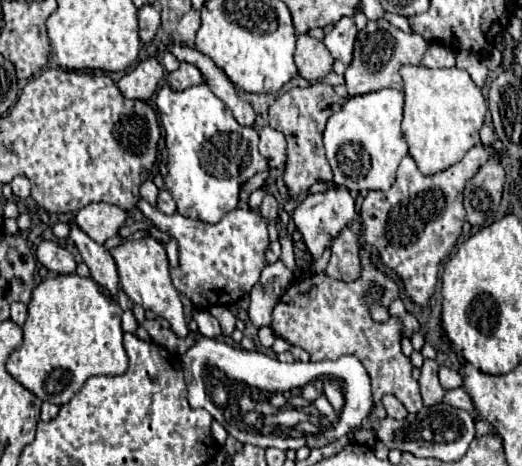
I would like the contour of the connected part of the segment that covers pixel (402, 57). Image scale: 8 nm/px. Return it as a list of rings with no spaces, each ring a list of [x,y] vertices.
[[[384,18],[368,22],[368,26],[358,32],[358,38],[354,44],[354,60],[350,62],[350,66],[344,74],[348,96],[360,96],[360,94],[376,92],[382,88],[402,90],[404,84],[402,84],[402,76],[398,72],[400,66],[404,66],[404,64],[418,66],[422,62],[426,48],[428,48],[428,42],[420,34],[406,34],[406,32],[394,28]]]

